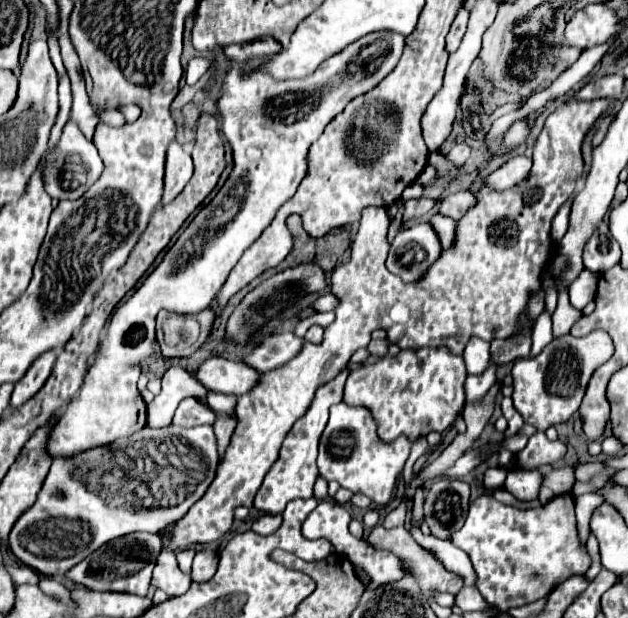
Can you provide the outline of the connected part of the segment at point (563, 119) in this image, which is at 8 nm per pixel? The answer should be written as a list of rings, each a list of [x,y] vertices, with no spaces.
[[[577,97],[559,105],[537,137],[529,177],[503,193],[479,189],[477,205],[457,223],[453,249],[443,251],[417,283],[403,283],[385,267],[389,227],[385,209],[363,209],[359,231],[351,243],[351,259],[335,267],[331,275],[331,291],[341,299],[335,309],[335,321],[325,329],[323,343],[305,345],[295,359],[263,373],[259,385],[237,399],[237,427],[213,483],[199,503],[169,531],[171,543],[165,543],[157,557],[159,567],[155,567],[151,581],[157,589],[163,589],[169,597],[183,595],[189,589],[191,579],[173,579],[177,563],[171,549],[211,543],[231,529],[233,509],[253,505],[253,497],[273,467],[287,431],[295,419],[307,413],[315,391],[343,371],[351,355],[371,341],[375,329],[385,329],[389,341],[401,349],[447,347],[453,355],[463,355],[463,347],[471,337],[493,341],[507,339],[515,331],[517,317],[525,309],[529,295],[539,289],[543,267],[551,255],[551,219],[573,195],[575,181],[583,175],[583,139],[609,107],[611,99],[581,101]]]

